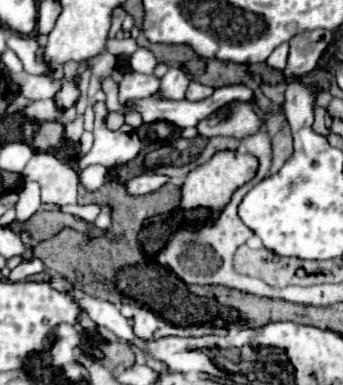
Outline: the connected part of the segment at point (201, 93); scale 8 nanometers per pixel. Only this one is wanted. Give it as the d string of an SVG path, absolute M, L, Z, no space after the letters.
M190 82L188 90L186 90L186 98L188 100L204 100L212 92L214 92L214 88L210 88L210 86L204 86L204 84L198 84L198 82Z

